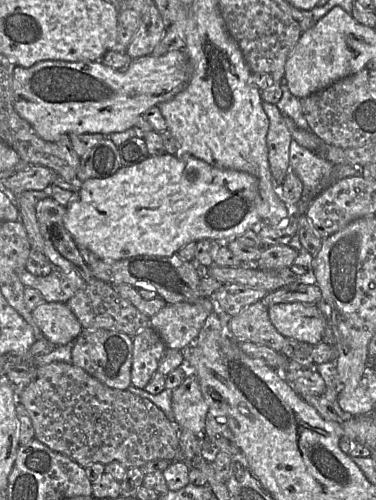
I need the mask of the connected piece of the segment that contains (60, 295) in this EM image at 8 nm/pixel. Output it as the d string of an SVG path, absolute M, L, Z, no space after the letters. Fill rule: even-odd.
M24 268L19 279L25 287L38 290L46 302L66 303L86 286L86 282L75 271L54 269L47 276L35 276Z

